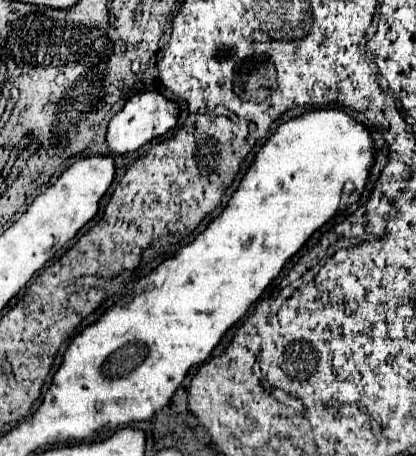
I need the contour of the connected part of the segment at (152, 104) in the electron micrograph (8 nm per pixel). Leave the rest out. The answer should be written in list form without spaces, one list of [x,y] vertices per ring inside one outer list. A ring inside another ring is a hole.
[[[139,92],[139,94],[133,94],[127,100],[127,104],[123,106],[123,110],[117,112],[111,118],[109,132],[107,132],[107,146],[115,154],[133,152],[133,150],[141,148],[143,144],[151,142],[153,138],[159,138],[159,136],[167,134],[171,128],[175,128],[177,118],[179,118],[179,106],[177,106],[175,100],[169,100],[163,94],[159,94],[159,92]]]

